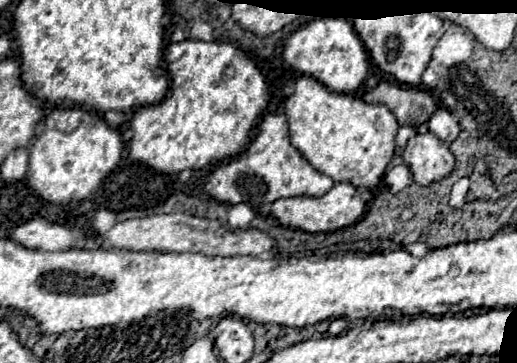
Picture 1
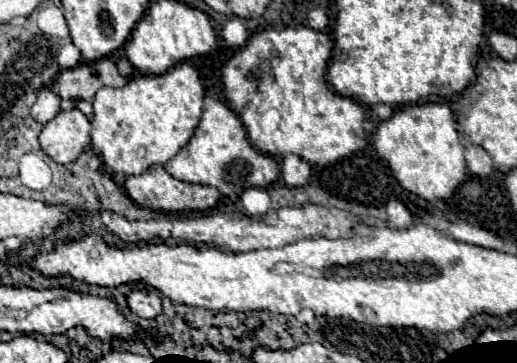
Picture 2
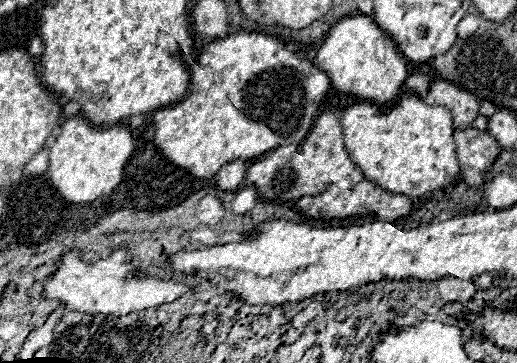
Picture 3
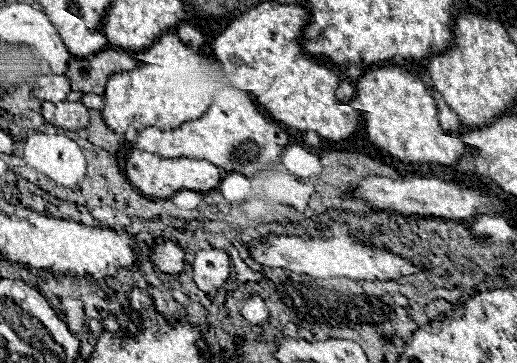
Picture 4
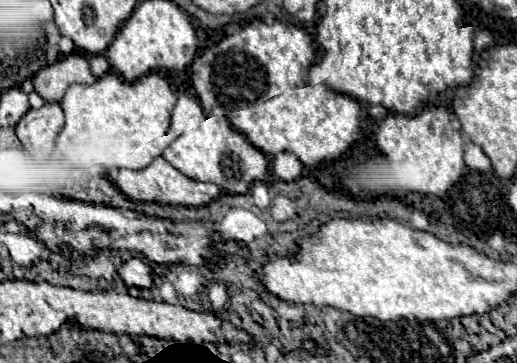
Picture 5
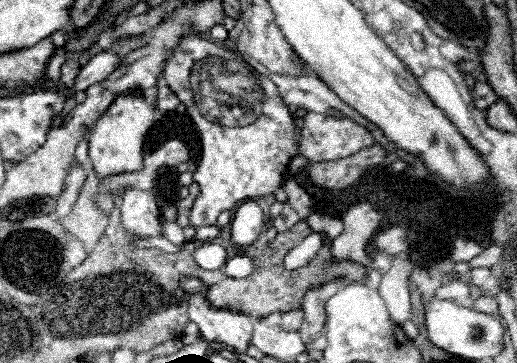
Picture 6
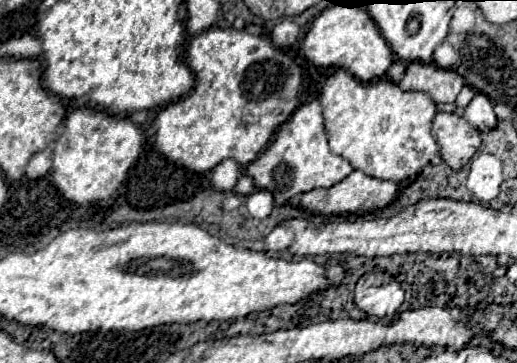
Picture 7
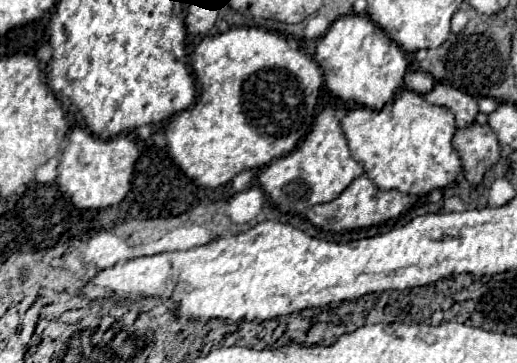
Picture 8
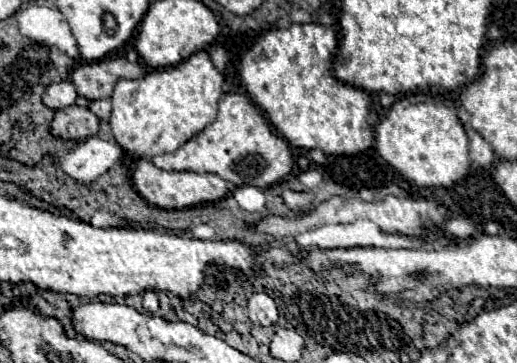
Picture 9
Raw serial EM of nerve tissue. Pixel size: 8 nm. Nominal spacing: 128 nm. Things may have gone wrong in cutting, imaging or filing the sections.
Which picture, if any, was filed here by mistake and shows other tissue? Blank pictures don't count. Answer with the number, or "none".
6

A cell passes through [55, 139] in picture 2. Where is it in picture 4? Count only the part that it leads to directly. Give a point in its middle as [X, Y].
[67, 115]

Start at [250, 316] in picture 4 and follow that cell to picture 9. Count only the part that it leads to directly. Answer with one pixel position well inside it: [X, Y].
[264, 311]

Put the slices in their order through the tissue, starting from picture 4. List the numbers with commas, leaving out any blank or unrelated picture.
4, 9, 1, 2, 7, 5, 3, 8

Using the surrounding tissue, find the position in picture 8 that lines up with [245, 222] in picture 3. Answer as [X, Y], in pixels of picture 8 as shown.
[252, 228]

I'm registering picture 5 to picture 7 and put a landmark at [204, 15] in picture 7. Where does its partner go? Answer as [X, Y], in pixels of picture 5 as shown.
[299, 8]

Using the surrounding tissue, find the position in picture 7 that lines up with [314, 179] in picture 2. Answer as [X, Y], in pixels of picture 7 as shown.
[202, 179]

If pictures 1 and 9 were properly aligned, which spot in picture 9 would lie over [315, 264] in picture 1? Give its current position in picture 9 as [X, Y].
[176, 244]

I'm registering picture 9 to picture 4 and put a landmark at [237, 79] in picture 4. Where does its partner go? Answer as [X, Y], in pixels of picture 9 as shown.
[271, 96]

